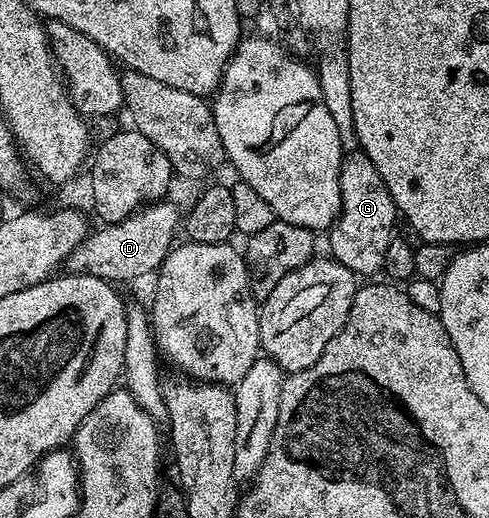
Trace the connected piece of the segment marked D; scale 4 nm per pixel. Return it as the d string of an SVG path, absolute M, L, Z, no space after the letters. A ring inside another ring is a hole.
M166 202L151 203L124 221L99 226L99 231L91 230L85 241L76 245L76 249L72 249L72 253L66 258L65 270L72 275L95 275L115 285L123 285L122 283L128 282L129 279L142 279L145 275L153 276L166 259L171 247L175 246L174 234L177 231L179 234L180 231L180 211L178 215L177 205Z

